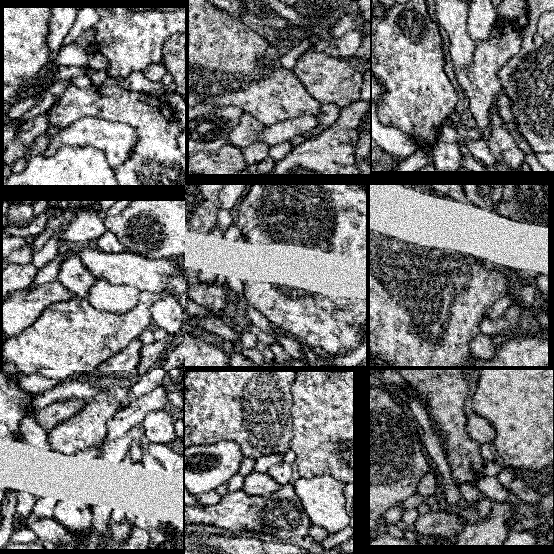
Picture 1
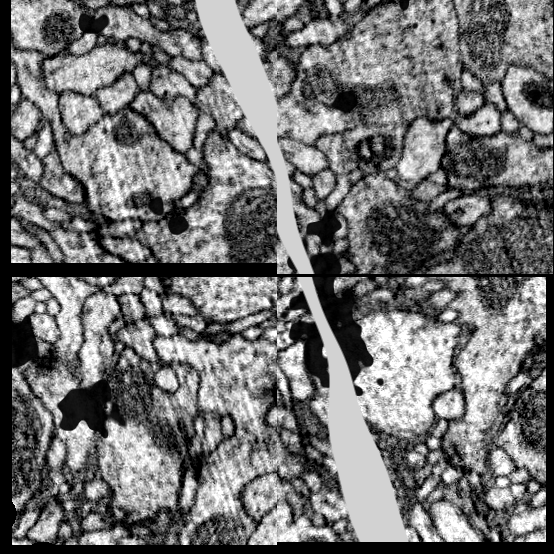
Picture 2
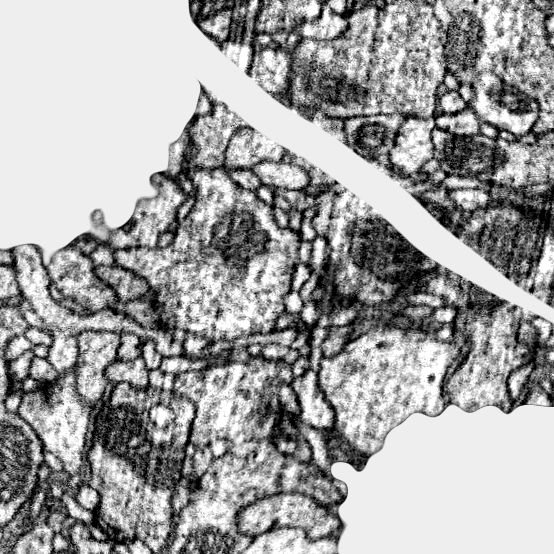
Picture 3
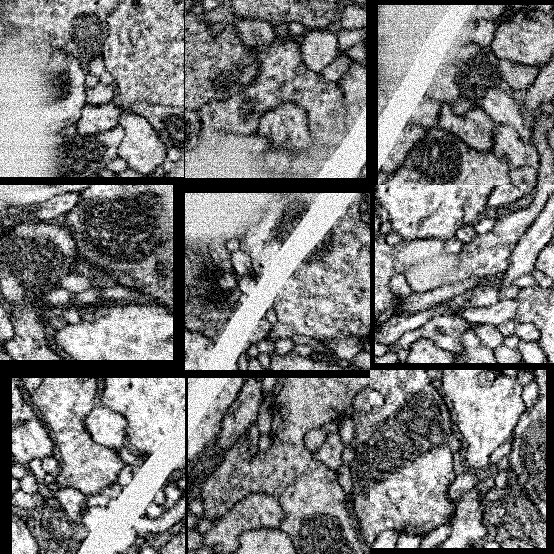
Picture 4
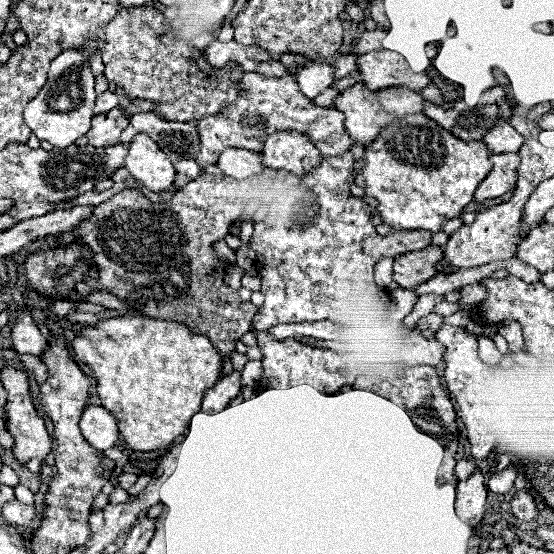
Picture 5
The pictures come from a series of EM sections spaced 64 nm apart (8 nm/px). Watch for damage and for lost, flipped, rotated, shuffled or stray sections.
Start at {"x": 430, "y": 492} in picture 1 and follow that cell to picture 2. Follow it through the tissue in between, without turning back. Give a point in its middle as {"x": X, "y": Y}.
{"x": 500, "y": 465}

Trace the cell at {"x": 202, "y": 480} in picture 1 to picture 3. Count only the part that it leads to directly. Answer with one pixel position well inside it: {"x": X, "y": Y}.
{"x": 504, "y": 108}

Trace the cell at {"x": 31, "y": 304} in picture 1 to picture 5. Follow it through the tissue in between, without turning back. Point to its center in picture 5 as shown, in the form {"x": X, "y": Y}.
{"x": 364, "y": 117}

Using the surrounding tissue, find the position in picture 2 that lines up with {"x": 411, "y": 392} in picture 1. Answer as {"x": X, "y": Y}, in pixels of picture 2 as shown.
{"x": 517, "y": 369}

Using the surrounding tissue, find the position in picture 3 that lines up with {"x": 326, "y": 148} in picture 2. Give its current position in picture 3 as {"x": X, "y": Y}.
{"x": 298, "y": 163}

